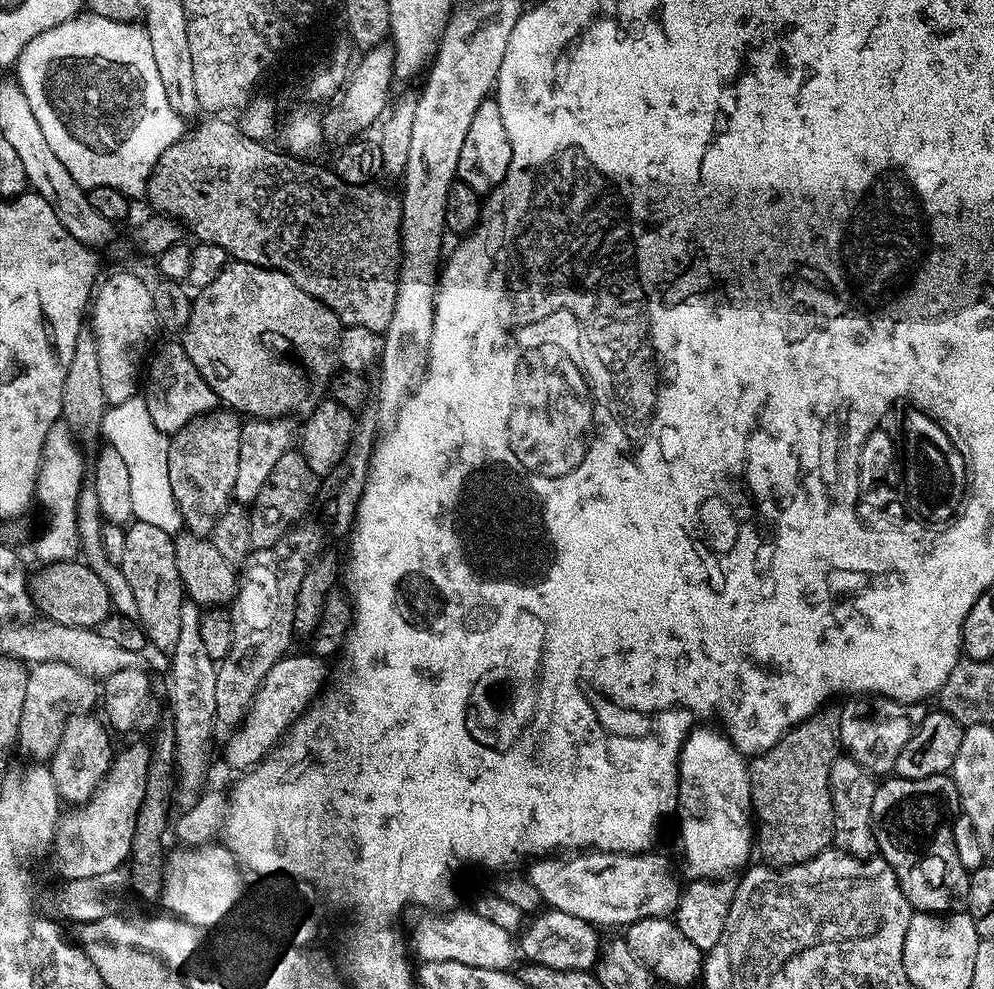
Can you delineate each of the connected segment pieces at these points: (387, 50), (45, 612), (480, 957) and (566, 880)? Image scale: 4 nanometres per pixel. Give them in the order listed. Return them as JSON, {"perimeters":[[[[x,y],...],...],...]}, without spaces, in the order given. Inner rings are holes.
{"perimeters":[[[[387,43],[380,44],[376,48],[369,48],[363,53],[360,61],[355,61],[346,83],[339,93],[336,105],[323,115],[324,135],[331,141],[340,140],[347,142],[359,137],[372,123],[385,115],[389,107],[388,95],[392,92],[392,80],[396,76],[396,54]],[[340,100],[340,101],[339,101]],[[377,119],[377,120],[376,120]],[[376,120],[376,121],[375,121]]],[[[79,559],[63,560],[45,564],[39,570],[41,572],[31,573],[30,591],[33,605],[43,619],[71,628],[99,629],[102,621],[113,611],[106,584],[87,563]]],[[[475,910],[460,911],[420,914],[412,928],[411,951],[413,948],[424,962],[462,962],[462,966],[474,966],[478,970],[512,972],[522,960],[517,937],[489,919],[480,917]]],[[[584,850],[579,854],[569,855],[572,856],[569,860],[540,858],[527,865],[529,868],[528,872],[526,871],[526,878],[532,883],[534,890],[538,890],[538,894],[542,894],[545,905],[557,912],[574,914],[574,918],[582,918],[587,924],[627,926],[638,922],[639,919],[671,917],[680,901],[682,884],[676,881],[676,876],[672,873],[672,868],[664,857],[652,855]]]]}

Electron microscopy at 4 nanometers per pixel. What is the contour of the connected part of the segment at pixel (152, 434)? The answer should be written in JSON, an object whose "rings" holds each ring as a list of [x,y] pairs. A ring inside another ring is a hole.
{"rings":[[[133,398],[111,405],[104,413],[102,432],[108,435],[107,443],[118,450],[122,462],[126,462],[126,470],[130,472],[133,517],[142,522],[150,522],[150,526],[159,526],[161,530],[179,533],[182,528],[180,508],[174,502],[168,473],[169,437],[150,422],[150,412],[146,410],[143,399]]]}

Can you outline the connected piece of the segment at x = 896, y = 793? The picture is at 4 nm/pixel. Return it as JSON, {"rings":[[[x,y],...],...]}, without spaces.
{"rings":[[[948,774],[930,778],[893,775],[877,787],[872,807],[876,847],[885,865],[894,870],[900,889],[913,909],[951,914],[963,912],[968,907],[970,872],[958,862],[952,829],[959,808],[960,795]]]}

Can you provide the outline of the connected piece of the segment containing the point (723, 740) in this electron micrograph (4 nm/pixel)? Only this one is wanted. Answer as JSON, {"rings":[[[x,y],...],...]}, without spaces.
{"rings":[[[700,726],[689,732],[684,748],[680,752],[679,816],[680,840],[684,843],[684,854],[688,858],[689,866],[697,872],[697,877],[728,878],[733,875],[731,872],[739,873],[749,863],[748,855],[754,852],[750,768],[740,749],[732,745],[723,731],[715,732],[712,728]]]}

